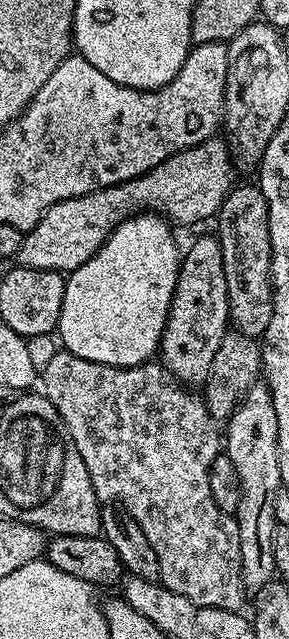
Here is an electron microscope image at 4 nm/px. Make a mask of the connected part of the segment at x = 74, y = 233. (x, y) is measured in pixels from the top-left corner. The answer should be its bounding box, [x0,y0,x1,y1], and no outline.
[17,138,236,274]

